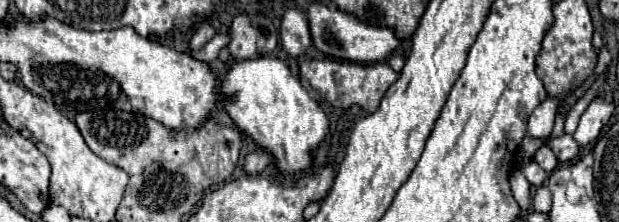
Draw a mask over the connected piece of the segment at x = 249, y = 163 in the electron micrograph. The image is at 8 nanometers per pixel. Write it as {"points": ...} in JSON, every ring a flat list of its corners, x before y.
{"points":[[259,148,259,150,251,152,251,154,247,154,247,158,245,158,245,170,249,174,259,174,259,172,263,172,269,166,269,162,273,162,273,154,269,150]]}

